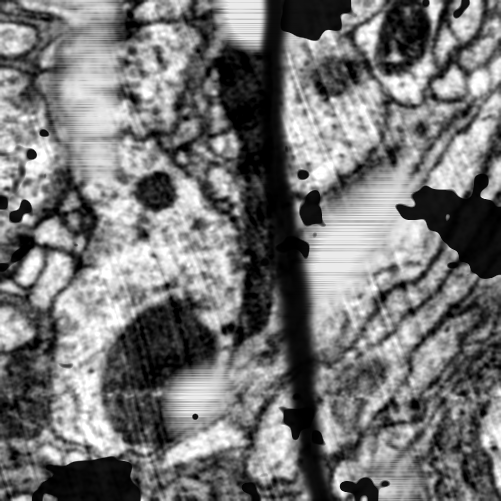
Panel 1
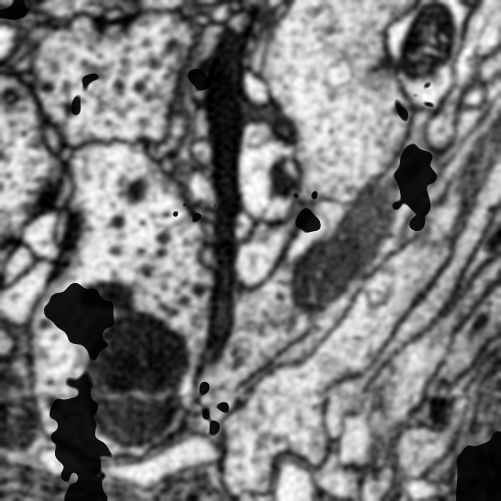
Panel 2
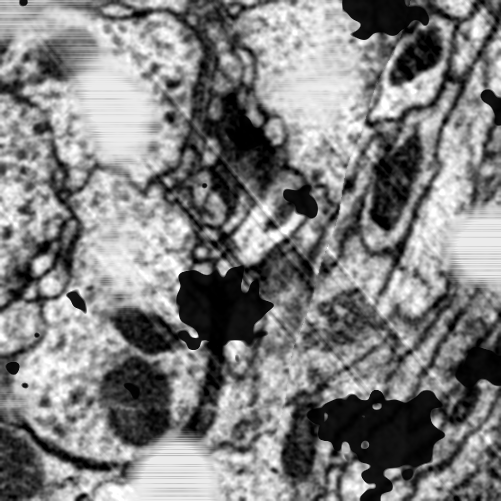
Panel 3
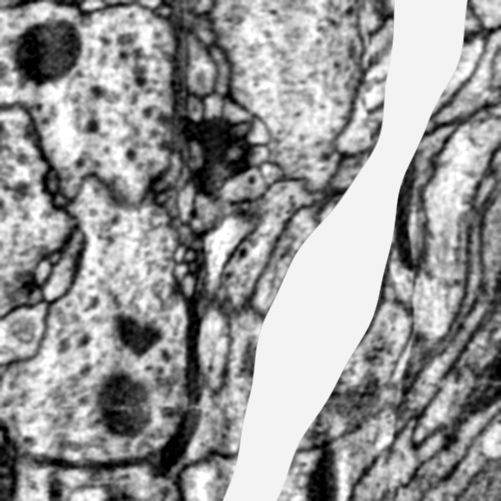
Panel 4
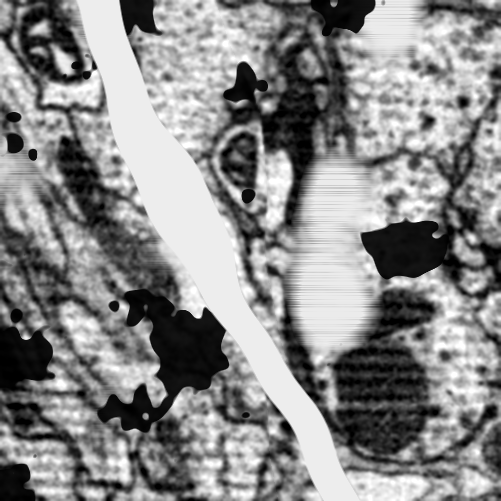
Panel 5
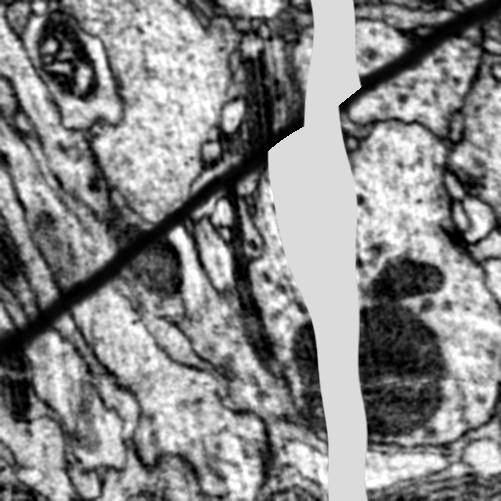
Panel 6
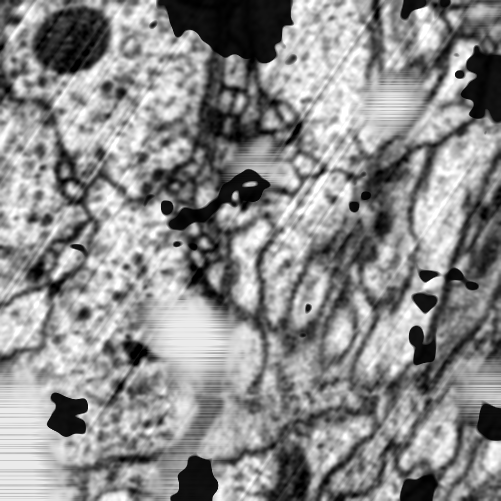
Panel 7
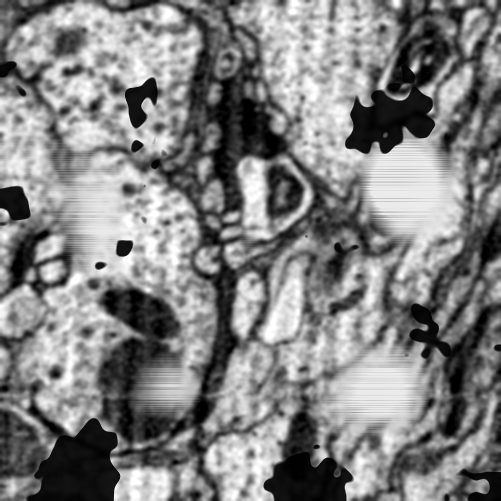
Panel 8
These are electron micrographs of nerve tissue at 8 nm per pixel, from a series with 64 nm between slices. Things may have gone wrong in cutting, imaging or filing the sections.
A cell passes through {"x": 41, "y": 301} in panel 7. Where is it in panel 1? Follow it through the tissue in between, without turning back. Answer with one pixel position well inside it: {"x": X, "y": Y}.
{"x": 60, "y": 267}

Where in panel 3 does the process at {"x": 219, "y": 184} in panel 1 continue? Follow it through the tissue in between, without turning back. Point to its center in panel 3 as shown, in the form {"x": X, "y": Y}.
{"x": 217, "y": 211}

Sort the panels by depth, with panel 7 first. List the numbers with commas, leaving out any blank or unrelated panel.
7, 4, 3, 8, 5, 6, 2, 1

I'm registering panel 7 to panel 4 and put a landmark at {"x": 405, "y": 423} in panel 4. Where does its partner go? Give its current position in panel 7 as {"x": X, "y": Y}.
{"x": 389, "y": 436}

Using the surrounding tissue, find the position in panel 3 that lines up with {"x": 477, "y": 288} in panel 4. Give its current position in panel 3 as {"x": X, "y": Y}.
{"x": 460, "y": 287}

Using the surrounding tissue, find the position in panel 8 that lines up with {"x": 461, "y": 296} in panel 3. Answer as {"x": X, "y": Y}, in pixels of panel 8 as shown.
{"x": 457, "y": 308}

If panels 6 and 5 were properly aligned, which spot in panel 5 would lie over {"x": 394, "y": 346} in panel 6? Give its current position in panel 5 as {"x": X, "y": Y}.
{"x": 390, "y": 372}

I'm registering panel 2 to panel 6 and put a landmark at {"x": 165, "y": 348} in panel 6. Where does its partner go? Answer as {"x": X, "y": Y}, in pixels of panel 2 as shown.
{"x": 303, "y": 361}

